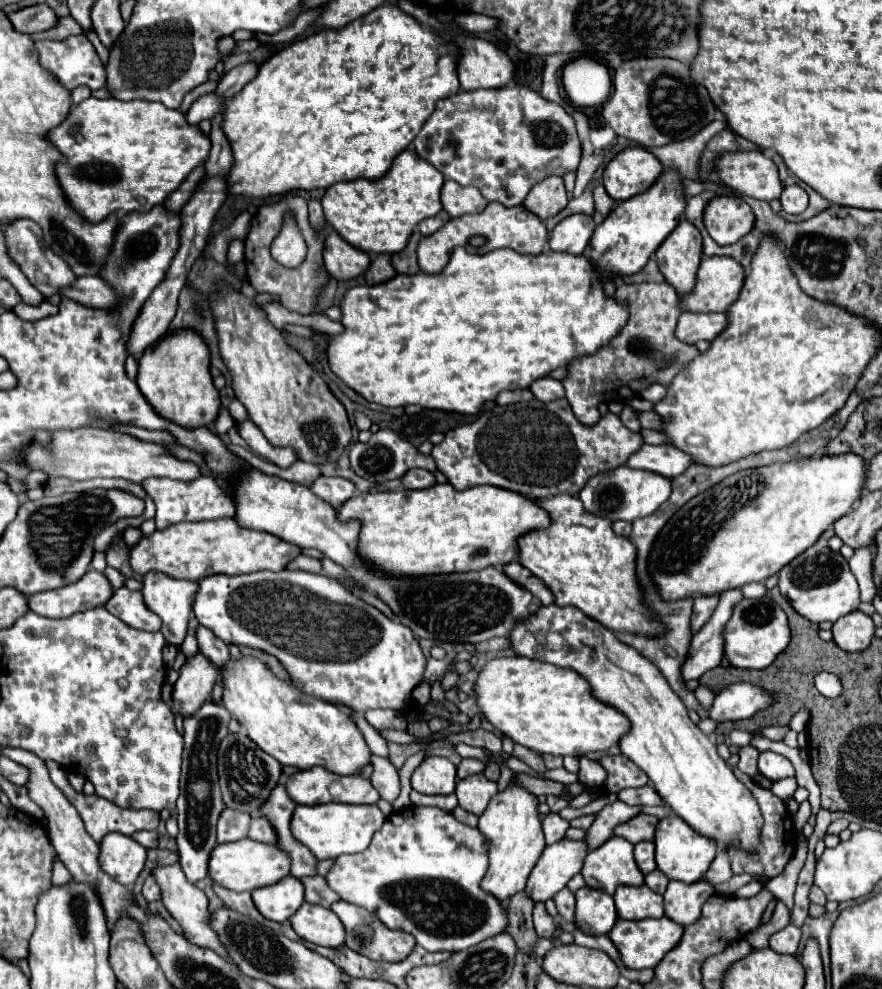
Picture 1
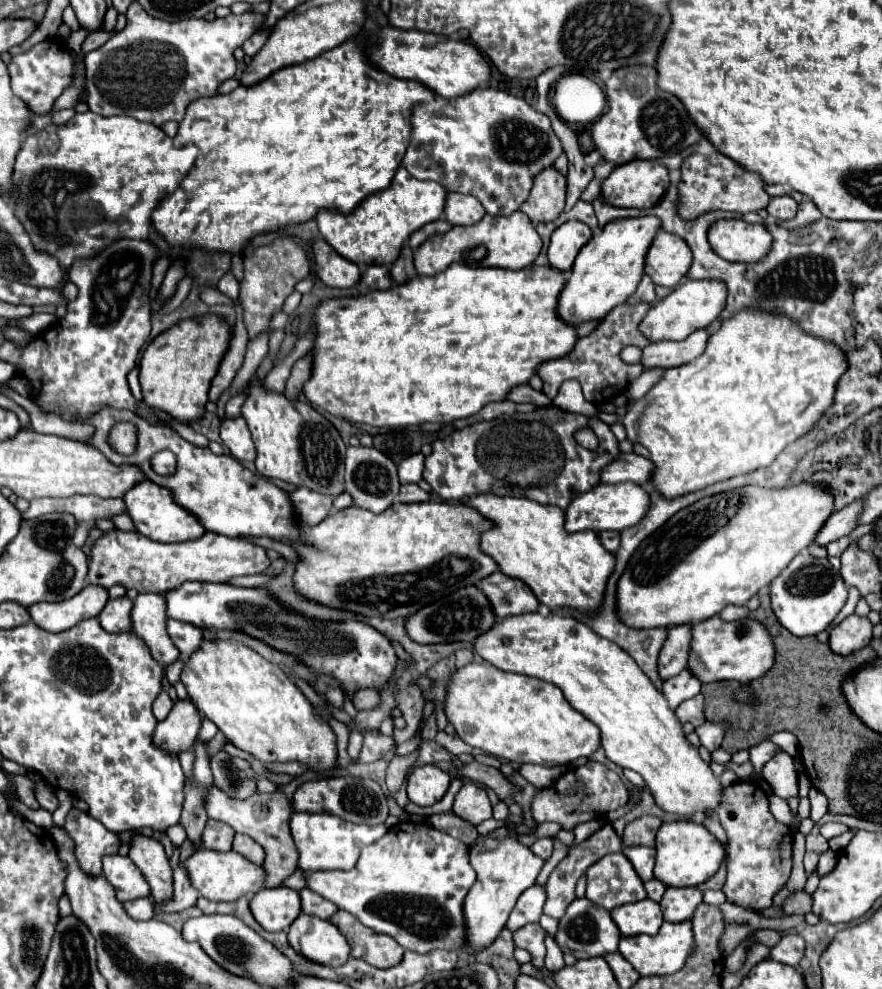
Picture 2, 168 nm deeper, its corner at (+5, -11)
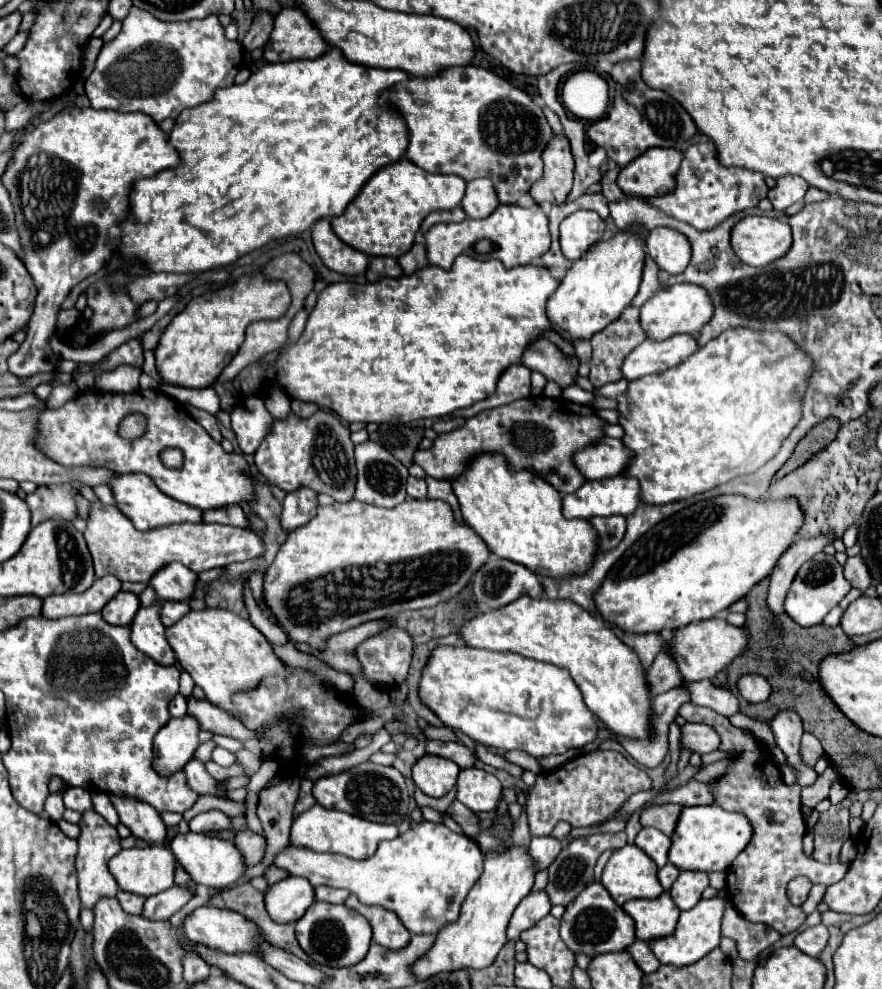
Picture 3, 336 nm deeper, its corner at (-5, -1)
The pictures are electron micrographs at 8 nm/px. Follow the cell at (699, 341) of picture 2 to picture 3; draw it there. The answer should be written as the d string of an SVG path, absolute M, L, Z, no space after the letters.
M673 335L665 341L647 339L625 357L621 373L627 381L635 381L645 375L659 375L695 351L697 347L693 347L693 337L689 335Z

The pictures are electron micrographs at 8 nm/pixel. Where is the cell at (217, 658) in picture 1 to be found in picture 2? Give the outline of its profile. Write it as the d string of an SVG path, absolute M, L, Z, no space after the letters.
M169 619L169 635L185 657L191 657L199 649L199 643L203 643L203 633L191 625L183 625L183 621Z

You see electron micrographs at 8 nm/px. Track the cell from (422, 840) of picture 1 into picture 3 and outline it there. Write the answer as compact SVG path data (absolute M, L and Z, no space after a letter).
M423 821L393 841L381 841L377 853L365 861L287 845L275 855L273 865L285 869L293 877L309 879L313 887L329 885L347 889L365 905L379 905L395 911L411 933L437 933L459 917L461 903L483 873L483 859L473 839L457 835L441 823Z

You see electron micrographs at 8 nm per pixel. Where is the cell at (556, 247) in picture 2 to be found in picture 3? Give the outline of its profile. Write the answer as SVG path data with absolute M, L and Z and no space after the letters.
M575 211L561 223L561 249L569 261L577 261L591 245L601 241L603 219L595 211Z

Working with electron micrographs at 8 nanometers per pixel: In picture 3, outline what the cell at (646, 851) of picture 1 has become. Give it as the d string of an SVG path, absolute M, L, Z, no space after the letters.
M643 827L635 839L635 845L643 849L657 863L657 867L663 867L667 863L667 851L671 847L671 839L665 833L653 827Z

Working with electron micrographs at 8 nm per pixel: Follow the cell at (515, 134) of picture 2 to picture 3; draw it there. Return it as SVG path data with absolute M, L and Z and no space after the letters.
M445 67L426 79L410 76L387 89L383 97L387 103L397 107L397 111L401 111L399 115L405 119L409 131L407 159L427 173L453 173L465 181L487 177L493 181L501 203L517 203L517 199L543 175L541 151L553 137L553 131L541 107L537 107L525 91L483 67Z

